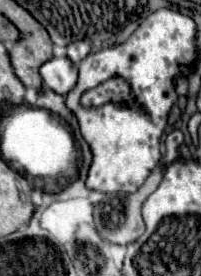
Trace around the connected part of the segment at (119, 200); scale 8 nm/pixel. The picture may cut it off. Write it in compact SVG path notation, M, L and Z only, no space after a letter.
M173 131L173 133L169 133L169 135L167 135L167 141L165 141L167 151L165 151L165 155L163 155L159 167L145 179L145 183L143 183L135 193L107 195L105 201L101 201L101 203L95 205L95 213L93 213L95 223L101 227L101 233L103 233L111 243L127 245L127 243L135 241L139 235L143 235L143 231L145 231L145 223L143 223L143 217L141 217L141 205L143 205L143 201L157 189L157 185L161 183L167 165L171 165L171 163L179 157L179 147L181 147L181 145L183 145L183 133L181 133L181 131Z

